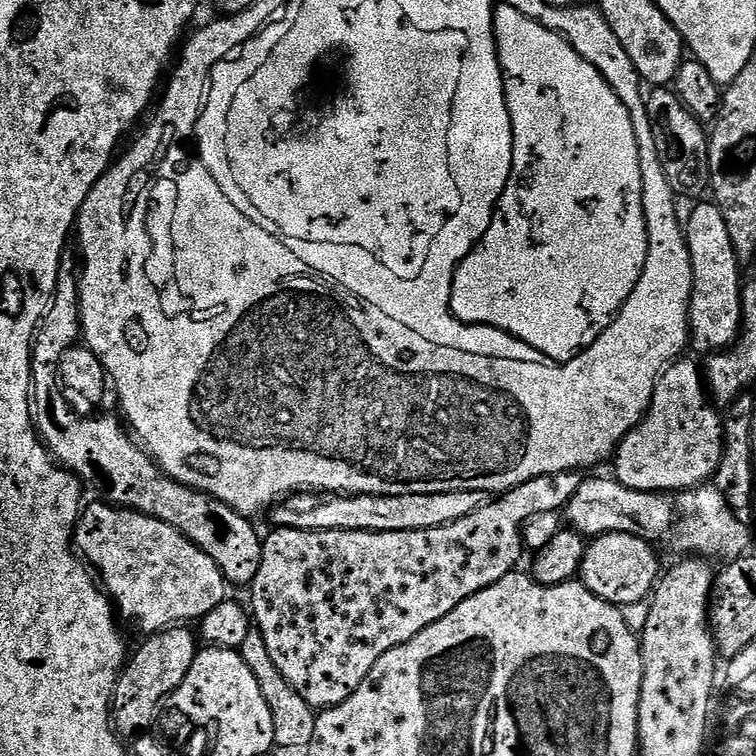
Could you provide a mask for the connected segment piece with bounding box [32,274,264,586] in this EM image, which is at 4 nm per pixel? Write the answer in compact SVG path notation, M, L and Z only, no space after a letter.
M61 274L56 293L52 295L44 319L37 324L36 337L32 340L34 427L44 441L44 447L51 452L53 461L73 472L85 489L100 492L104 488L107 503L115 504L117 508L132 508L177 528L218 562L218 570L222 570L229 585L252 585L258 566L262 566L264 541L249 517L206 492L183 487L170 479L137 443L119 415L79 416L64 405L66 396L58 383L60 355L73 347L81 336L80 285L75 275Z

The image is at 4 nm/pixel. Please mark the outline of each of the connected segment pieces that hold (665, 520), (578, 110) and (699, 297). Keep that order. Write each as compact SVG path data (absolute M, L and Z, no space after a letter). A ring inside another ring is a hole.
M592 476L581 479L578 494L570 498L566 509L566 524L571 531L586 538L605 536L611 532L634 534L649 542L657 542L673 531L678 513L673 497L663 492L643 492L622 486L615 478Z
M503 2L495 5L492 14L492 33L496 35L496 53L500 59L500 73L504 75L504 97L514 130L514 162L510 178L504 181L504 189L492 215L492 224L482 234L482 238L466 254L458 266L452 283L452 315L464 324L485 324L528 344L533 353L552 362L572 360L585 352L600 335L612 325L612 321L622 310L626 298L638 286L642 270L646 266L648 253L648 231L646 214L642 206L642 166L638 138L634 138L634 122L630 122L630 110L622 106L622 98L598 74L594 68L560 33L531 20L526 14Z
M696 202L692 208L692 213L687 213L686 219L683 221L684 237L688 239L688 249L690 250L690 266L692 267L692 297L690 298L690 314L688 315L688 326L690 329L690 348L691 351L704 352L703 354L711 354L719 352L725 348L731 348L740 336L740 323L742 322L742 302L740 301L740 289L742 287L742 261L734 250L734 242L730 242L730 230L726 230L726 218L722 218L722 210L714 202L708 204L700 204L704 202Z

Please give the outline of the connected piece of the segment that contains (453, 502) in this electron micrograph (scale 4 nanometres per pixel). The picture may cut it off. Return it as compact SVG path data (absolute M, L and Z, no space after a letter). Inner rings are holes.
M304 490L287 497L279 506L273 507L273 525L282 528L301 528L302 530L366 530L367 532L397 532L398 530L430 530L434 526L444 526L468 513L481 508L486 503L483 492L450 490L450 494L394 494L393 496L350 496Z

